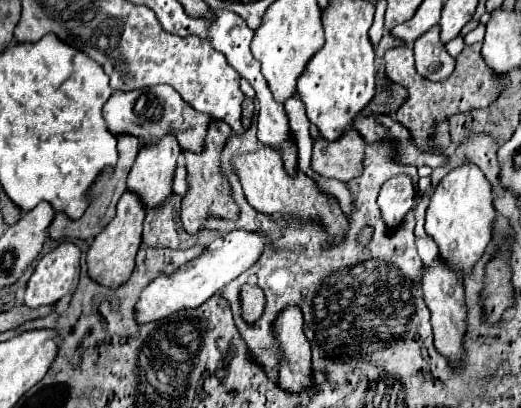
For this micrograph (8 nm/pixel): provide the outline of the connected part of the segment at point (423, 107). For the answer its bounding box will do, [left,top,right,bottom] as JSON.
[385,43,501,149]

